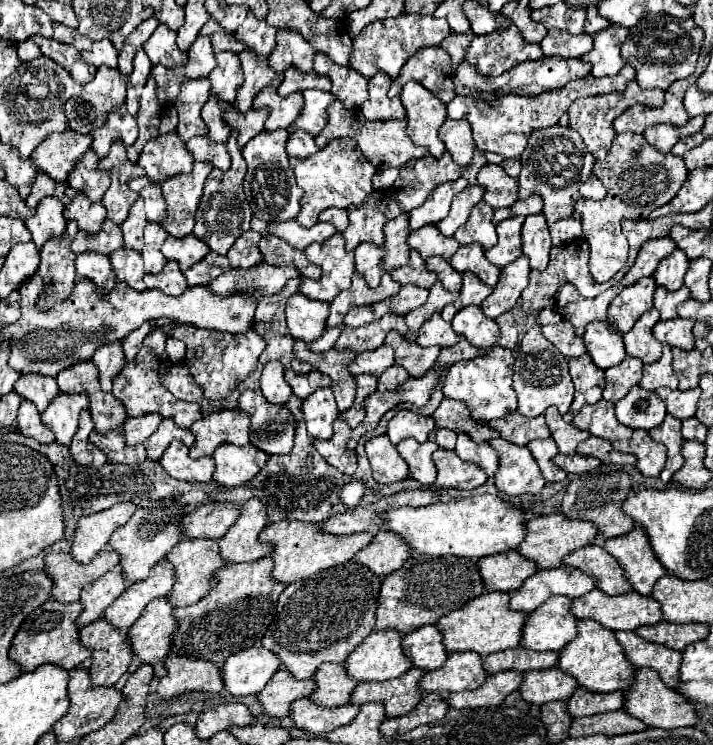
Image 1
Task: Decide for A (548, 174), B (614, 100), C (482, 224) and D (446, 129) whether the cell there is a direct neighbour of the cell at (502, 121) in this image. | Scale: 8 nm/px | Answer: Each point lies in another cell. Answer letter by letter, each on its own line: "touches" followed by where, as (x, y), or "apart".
A: touches (531, 132)
B: touches (572, 101)
C: apart
D: touches (469, 125)

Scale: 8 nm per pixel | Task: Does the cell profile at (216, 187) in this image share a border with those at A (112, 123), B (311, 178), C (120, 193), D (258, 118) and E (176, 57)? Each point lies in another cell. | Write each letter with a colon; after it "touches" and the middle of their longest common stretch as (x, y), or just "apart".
A: apart
B: apart
C: apart
D: touches (237, 138)
E: apart

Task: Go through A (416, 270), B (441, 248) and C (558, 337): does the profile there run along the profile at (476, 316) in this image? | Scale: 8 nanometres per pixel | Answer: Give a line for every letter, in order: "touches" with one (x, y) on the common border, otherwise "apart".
A: apart
B: apart
C: apart

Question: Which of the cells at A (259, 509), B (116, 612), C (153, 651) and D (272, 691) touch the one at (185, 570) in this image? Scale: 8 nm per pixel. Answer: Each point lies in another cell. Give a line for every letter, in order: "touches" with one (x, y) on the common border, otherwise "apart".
A: touches (221, 552)
B: touches (174, 573)
C: touches (170, 601)
D: apart

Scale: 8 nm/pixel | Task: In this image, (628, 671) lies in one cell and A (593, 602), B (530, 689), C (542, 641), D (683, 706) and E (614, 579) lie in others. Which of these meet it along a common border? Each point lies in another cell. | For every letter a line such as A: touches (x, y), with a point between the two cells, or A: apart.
A: touches (599, 623)
B: touches (570, 674)
C: touches (573, 638)
D: touches (633, 682)
E: apart

